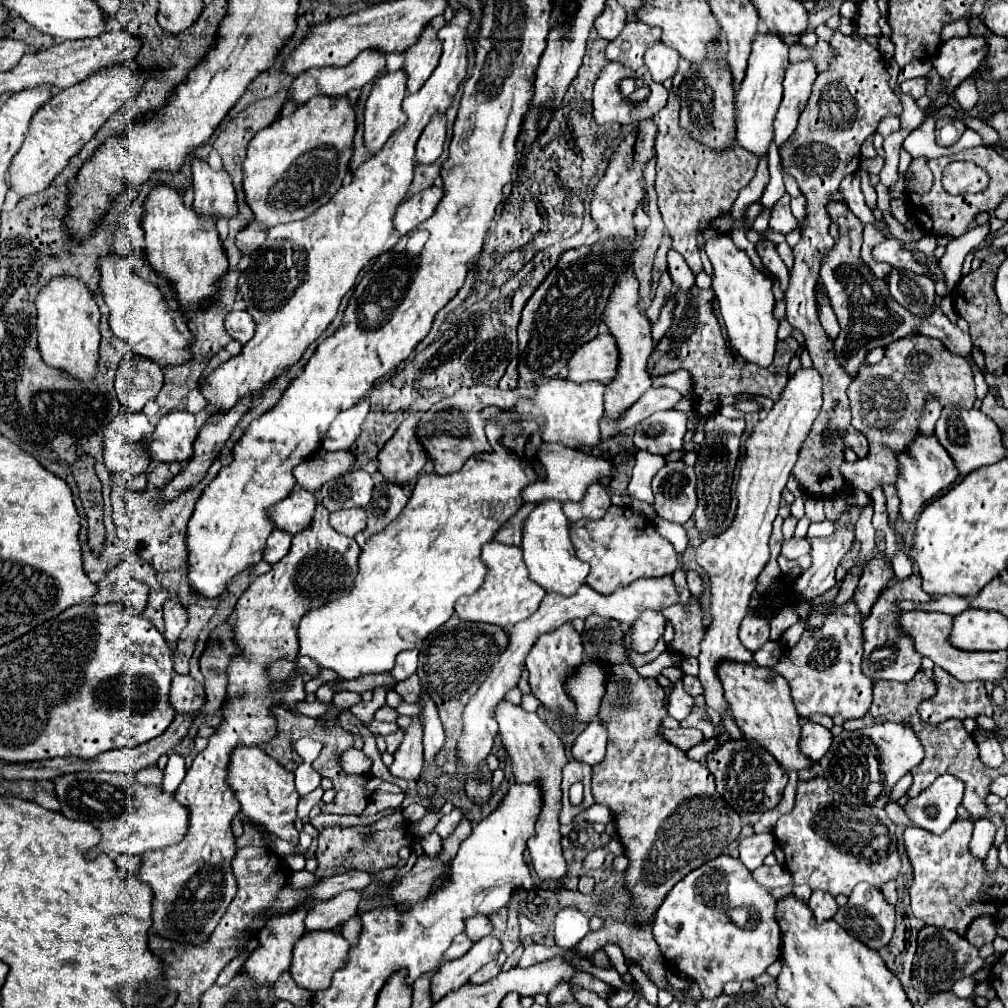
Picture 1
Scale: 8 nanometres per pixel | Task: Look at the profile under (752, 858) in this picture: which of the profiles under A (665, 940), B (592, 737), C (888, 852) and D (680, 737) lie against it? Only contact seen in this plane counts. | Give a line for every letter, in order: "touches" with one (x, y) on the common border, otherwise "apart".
A: touches (744, 864)
B: apart
C: touches (774, 838)
D: apart

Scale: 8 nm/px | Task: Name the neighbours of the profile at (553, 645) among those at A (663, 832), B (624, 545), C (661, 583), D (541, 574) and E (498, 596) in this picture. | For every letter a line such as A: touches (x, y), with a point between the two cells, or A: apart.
A: touches (582, 646)
B: apart
C: touches (540, 636)
D: apart
E: apart

